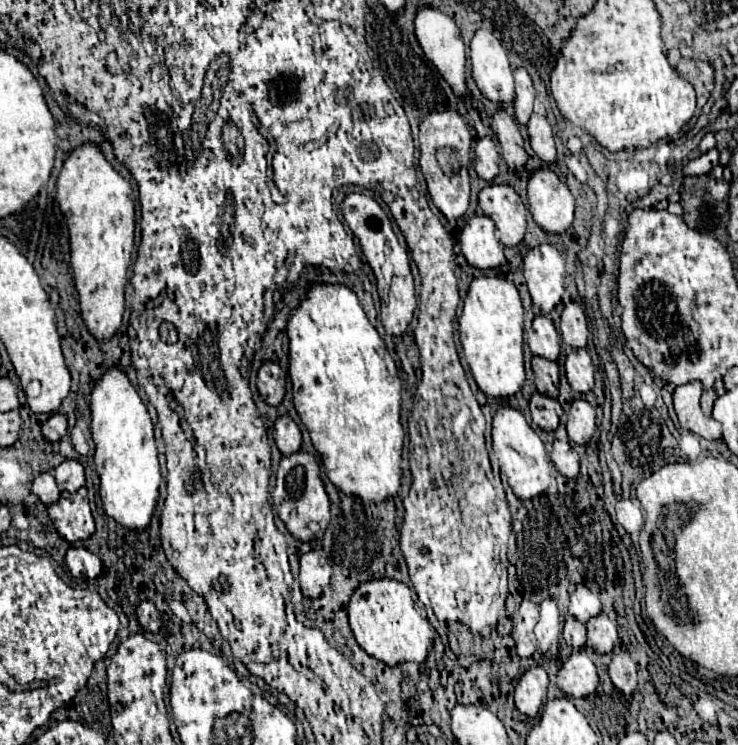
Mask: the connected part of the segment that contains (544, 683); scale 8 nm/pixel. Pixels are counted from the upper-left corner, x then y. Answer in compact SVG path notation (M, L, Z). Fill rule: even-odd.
M532 666L528 668L522 678L518 680L516 688L514 688L514 702L516 708L534 718L540 710L540 706L544 704L546 698L546 688L548 688L548 674L542 666Z

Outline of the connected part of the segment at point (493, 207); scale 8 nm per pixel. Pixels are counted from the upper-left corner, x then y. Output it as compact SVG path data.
M490 184L478 194L484 216L496 224L496 238L504 246L516 246L524 238L526 208L520 196L508 184Z

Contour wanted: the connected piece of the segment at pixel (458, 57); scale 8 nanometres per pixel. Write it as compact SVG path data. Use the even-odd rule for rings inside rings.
M426 4L418 6L416 10L416 18L414 18L414 30L416 30L416 38L426 54L426 58L438 68L438 72L448 80L448 84L452 86L452 90L462 96L466 94L466 78L464 78L464 70L466 70L466 52L464 52L464 44L462 44L462 36L460 36L460 30L456 26L456 22L436 10L436 8L430 8Z

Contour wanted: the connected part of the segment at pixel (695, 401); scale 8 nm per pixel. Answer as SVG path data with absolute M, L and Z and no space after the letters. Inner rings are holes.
M694 380L682 386L676 386L674 390L674 410L678 414L680 426L700 434L706 440L718 440L722 438L722 428L714 418L706 418L700 407L700 397L703 392L702 382Z

